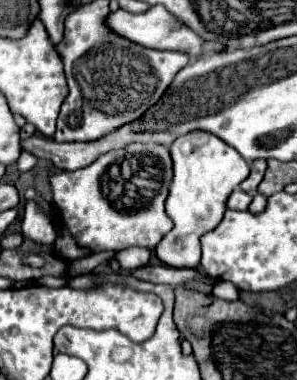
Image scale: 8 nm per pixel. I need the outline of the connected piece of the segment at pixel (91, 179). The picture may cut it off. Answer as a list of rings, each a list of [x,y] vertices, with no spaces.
[[[130,143],[124,149],[102,153],[84,169],[60,171],[50,177],[58,227],[68,231],[76,245],[90,253],[114,253],[128,247],[154,249],[174,227],[164,213],[170,181],[170,151],[160,143]]]

